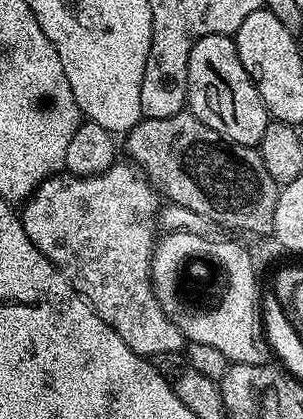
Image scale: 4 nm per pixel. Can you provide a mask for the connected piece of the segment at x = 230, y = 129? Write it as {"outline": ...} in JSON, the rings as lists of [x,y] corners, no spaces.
{"outline":[[[214,33],[205,35],[201,39],[197,39],[197,43],[193,43],[193,51],[189,51],[186,108],[194,117],[201,119],[201,123],[205,123],[205,127],[217,131],[226,141],[252,147],[258,146],[261,135],[265,135],[269,114],[253,79],[241,63],[241,55],[237,55],[234,36],[226,33]]]}

